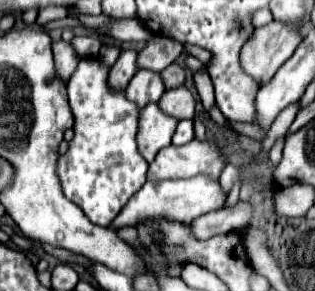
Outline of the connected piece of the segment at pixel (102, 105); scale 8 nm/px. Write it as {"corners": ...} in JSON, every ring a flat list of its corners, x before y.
{"corners":[[92,57,92,59,80,59,76,71,72,73,72,77,68,79,68,101,70,101,70,107,72,107,72,113,74,113,74,139,70,141,70,149,66,155,60,155,58,159,58,177,62,181,62,189,64,189,64,195,76,203,84,215,94,223,94,225,100,225,100,227,110,227,112,221,118,217,118,213,124,209,124,205,128,203,128,199,146,183,146,171,148,171,148,163,140,157,140,151,138,151,138,143,136,143,136,133,138,133,138,117,140,117,140,107,136,103,132,103,126,95,124,95,124,89,112,89,110,83,108,83,108,73,110,73,110,67,104,65,100,59]]}

